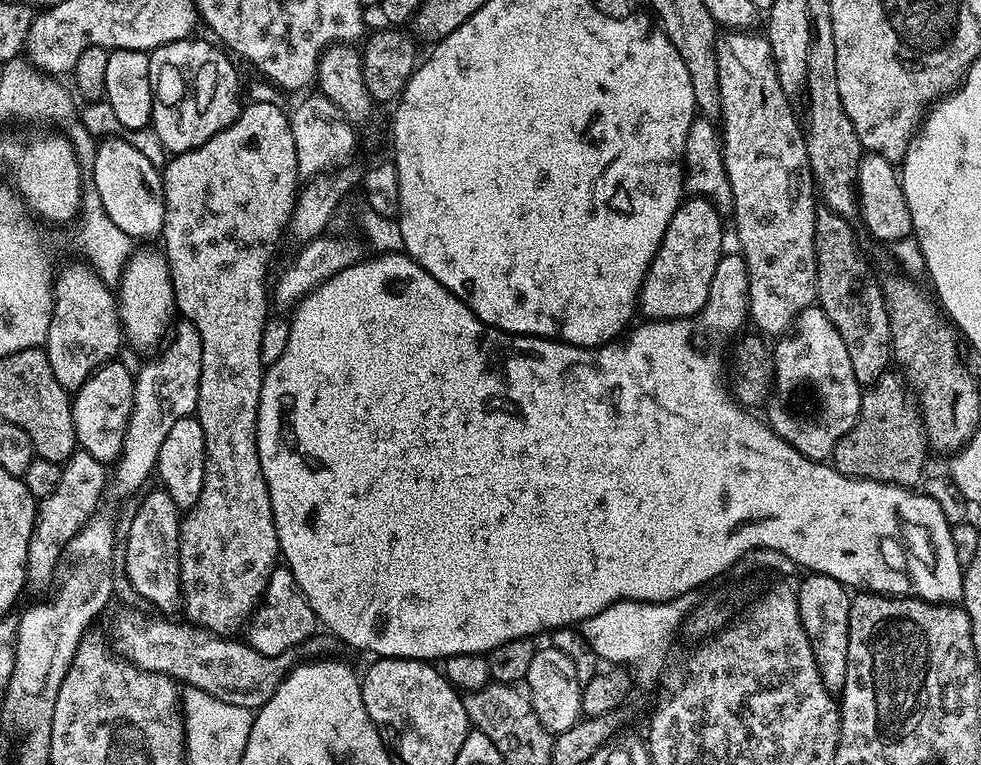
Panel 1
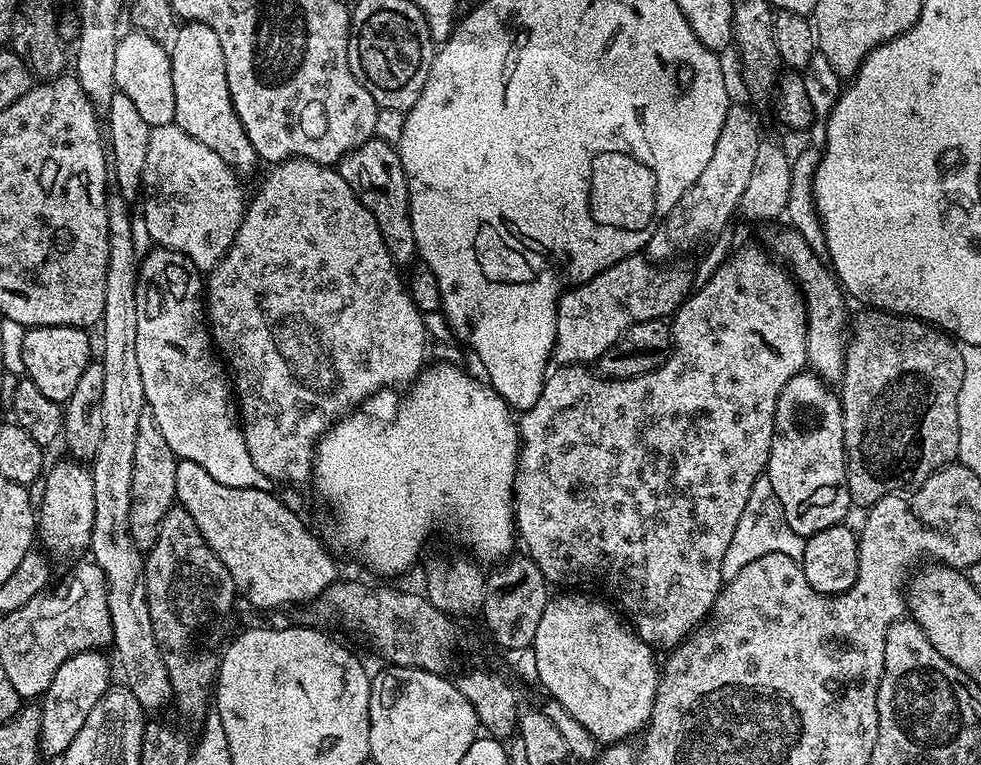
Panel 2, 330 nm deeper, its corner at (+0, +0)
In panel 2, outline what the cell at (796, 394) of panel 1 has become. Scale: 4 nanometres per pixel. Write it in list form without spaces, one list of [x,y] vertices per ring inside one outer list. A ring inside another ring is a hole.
[[[811,371],[799,372],[797,376],[790,378],[790,382],[786,382],[786,386],[782,386],[782,394],[778,394],[774,414],[774,434],[766,475],[770,478],[770,486],[774,486],[774,494],[786,514],[790,530],[805,538],[818,534],[818,530],[826,530],[841,523],[848,508],[853,507],[852,495],[848,492],[844,459],[844,427],[840,398],[833,389],[831,392],[828,388],[831,387]]]

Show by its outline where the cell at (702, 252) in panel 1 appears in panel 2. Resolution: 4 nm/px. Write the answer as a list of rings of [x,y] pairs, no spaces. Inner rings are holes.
[[[644,254],[627,256],[586,283],[561,292],[556,303],[555,363],[591,365],[591,360],[599,361],[600,355],[610,350],[630,326],[671,317],[693,291],[693,273],[689,269],[664,267],[668,266],[657,266]]]

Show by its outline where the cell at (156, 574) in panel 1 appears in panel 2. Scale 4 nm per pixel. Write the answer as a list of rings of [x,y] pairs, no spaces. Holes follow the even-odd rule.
[[[145,406],[138,420],[138,434],[135,439],[132,501],[129,512],[129,528],[133,541],[141,550],[151,548],[158,538],[166,514],[177,503],[174,486],[177,463],[177,456],[166,442],[162,430],[158,428],[154,414]]]

